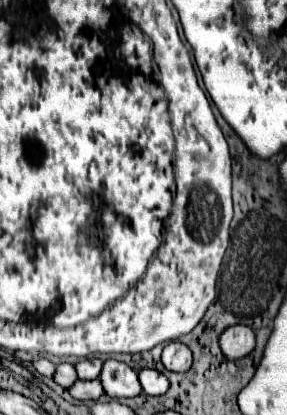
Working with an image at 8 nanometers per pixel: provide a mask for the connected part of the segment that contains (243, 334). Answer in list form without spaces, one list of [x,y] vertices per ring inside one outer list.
[[[234,324],[220,334],[220,350],[228,360],[238,360],[254,350],[254,332],[246,324]]]

